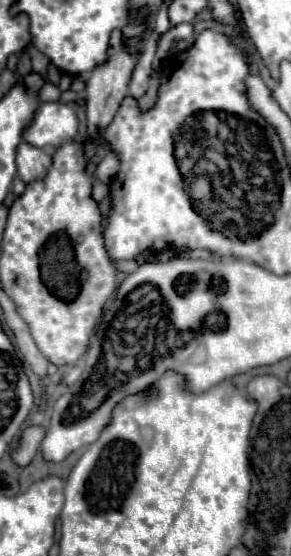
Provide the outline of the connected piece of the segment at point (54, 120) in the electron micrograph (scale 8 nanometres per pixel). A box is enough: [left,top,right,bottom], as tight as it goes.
[25,102,79,148]

